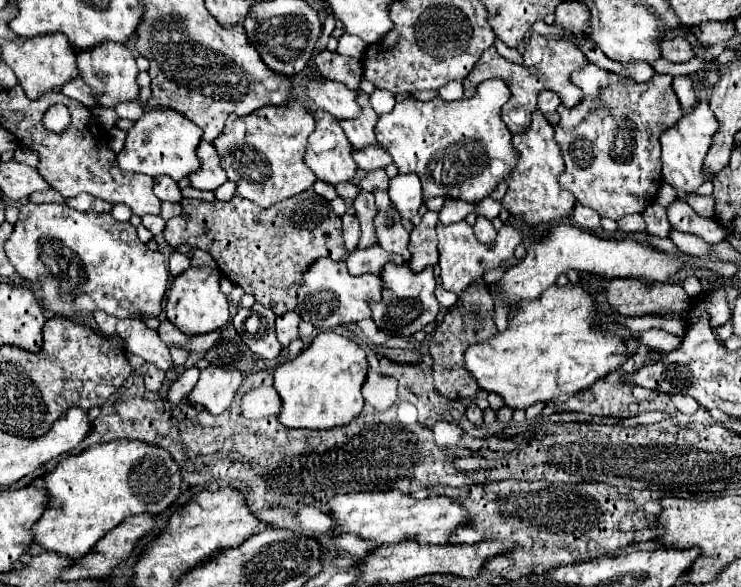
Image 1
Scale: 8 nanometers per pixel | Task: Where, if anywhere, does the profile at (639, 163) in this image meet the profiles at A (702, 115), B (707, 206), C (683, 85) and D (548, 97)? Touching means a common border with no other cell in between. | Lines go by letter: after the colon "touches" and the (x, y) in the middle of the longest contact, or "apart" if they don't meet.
A: touches (660, 145)
B: apart
C: touches (677, 96)
D: touches (558, 114)

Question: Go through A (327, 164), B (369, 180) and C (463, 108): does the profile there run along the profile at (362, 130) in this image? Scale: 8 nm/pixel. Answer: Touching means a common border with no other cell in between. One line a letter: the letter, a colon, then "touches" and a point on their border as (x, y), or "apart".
A: touches (345, 135)
B: apart
C: touches (374, 130)

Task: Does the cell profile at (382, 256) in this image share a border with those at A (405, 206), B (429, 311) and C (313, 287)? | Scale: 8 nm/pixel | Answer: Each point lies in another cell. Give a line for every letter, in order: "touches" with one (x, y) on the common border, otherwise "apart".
A: apart
B: touches (393, 263)
C: touches (361, 274)

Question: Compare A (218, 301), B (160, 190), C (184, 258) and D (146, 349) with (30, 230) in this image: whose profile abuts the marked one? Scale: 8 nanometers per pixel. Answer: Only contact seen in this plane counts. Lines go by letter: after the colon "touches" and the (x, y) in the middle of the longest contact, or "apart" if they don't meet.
A: touches (166, 292)
B: apart
C: touches (167, 269)
D: touches (114, 317)

